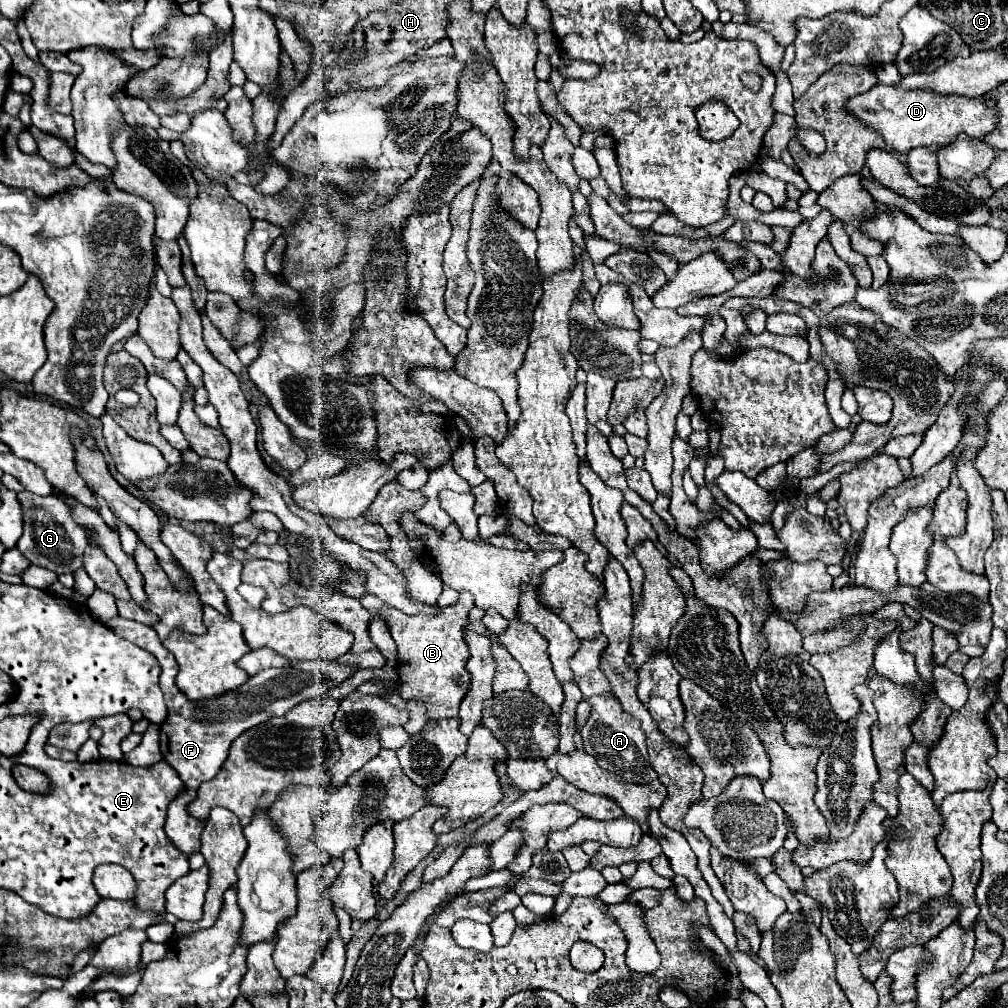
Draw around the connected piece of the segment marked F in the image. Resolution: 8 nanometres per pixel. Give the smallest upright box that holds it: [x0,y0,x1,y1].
[108,616,356,854]

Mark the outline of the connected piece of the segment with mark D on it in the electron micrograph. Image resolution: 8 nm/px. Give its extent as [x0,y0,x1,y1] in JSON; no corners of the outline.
[848,84,998,152]

